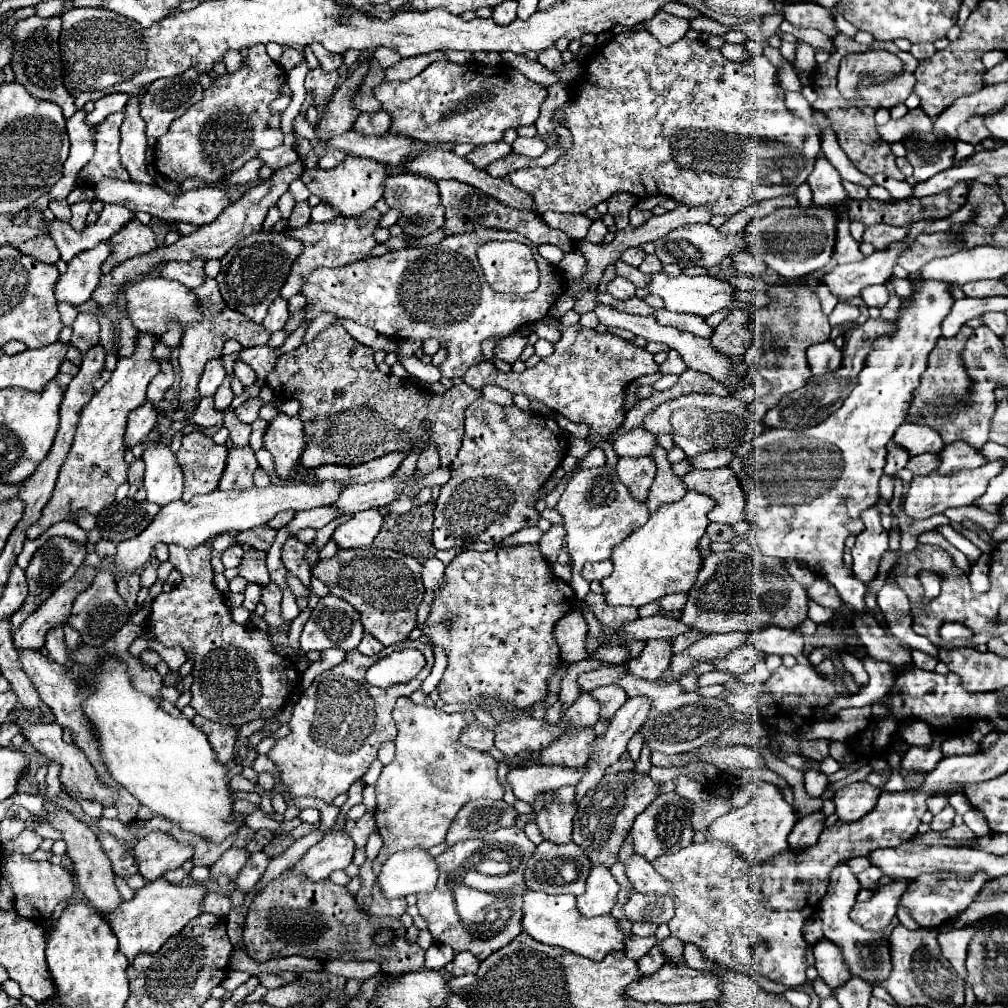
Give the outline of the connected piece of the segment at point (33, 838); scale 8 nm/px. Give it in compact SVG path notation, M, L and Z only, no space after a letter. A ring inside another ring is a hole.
M24 830L20 836L16 836L14 840L6 842L4 844L4 854L10 854L10 852L20 852L20 854L32 854L34 850L40 848L44 838L40 838L36 832L32 830Z

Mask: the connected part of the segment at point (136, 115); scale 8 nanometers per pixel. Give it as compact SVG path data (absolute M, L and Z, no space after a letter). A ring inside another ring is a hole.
M142 88L138 94L130 96L128 106L124 108L124 122L122 122L122 144L120 156L122 166L130 172L134 182L154 182L144 166L144 152L146 152L146 134L144 134L144 120L140 118L140 98L146 92Z

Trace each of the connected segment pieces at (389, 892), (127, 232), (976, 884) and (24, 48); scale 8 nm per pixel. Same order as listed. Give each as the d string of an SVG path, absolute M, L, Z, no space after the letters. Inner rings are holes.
M412 848L392 854L378 876L378 884L386 898L400 898L434 890L438 866L424 848Z
M136 218L126 228L122 228L118 234L114 234L110 242L112 242L114 250L102 266L104 274L108 274L112 268L122 264L124 260L130 260L130 258L140 256L140 254L148 254L148 252L158 248L154 232Z
M944 872L926 874L926 876L920 876L908 884L908 890L900 898L900 906L910 912L910 916L921 928L937 928L944 922L952 920L954 916L958 916L960 912L964 912L972 904L972 900L978 896L984 882L986 880L982 878L982 874L976 874L970 880L958 878L952 874L944 874Z
M30 16L26 20L20 20L12 30L14 40L14 58L12 58L12 70L16 74L16 82L26 86L32 96L40 100L56 102L64 110L64 118L68 120L78 108L74 104L74 98L68 94L64 82L62 82L62 58L58 50L58 36L60 36L60 18L38 18Z

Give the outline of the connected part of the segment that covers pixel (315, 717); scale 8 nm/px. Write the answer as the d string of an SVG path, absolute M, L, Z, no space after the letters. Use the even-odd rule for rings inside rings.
M404 640L384 648L376 656L364 656L358 650L352 650L342 664L318 676L294 704L294 714L288 722L290 734L278 738L268 752L268 758L282 772L282 780L290 788L292 796L314 796L324 802L332 802L338 794L348 792L350 784L362 778L370 762L376 760L378 746L396 738L396 724L392 720L396 698L410 696L414 690L418 690L420 682L430 674L432 664L432 646L418 640ZM402 648L420 650L426 658L424 670L412 678L412 682L408 682L408 690L374 690L366 682L366 670L386 654Z

